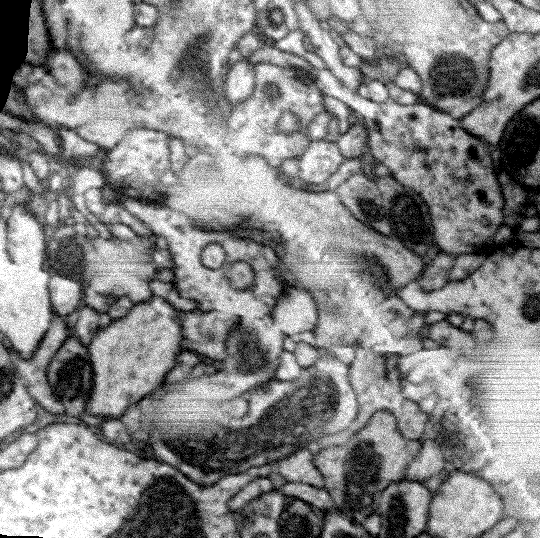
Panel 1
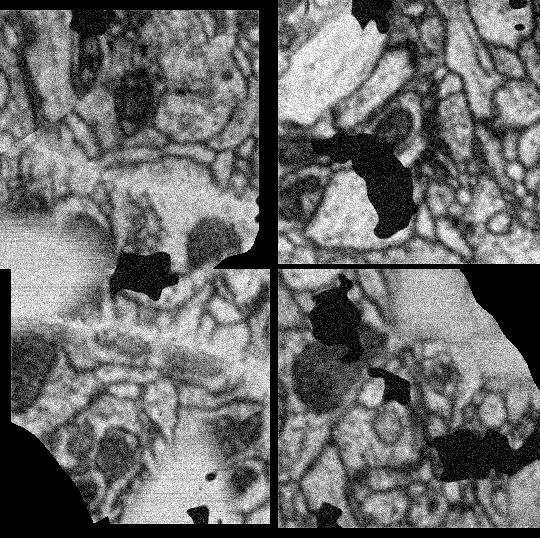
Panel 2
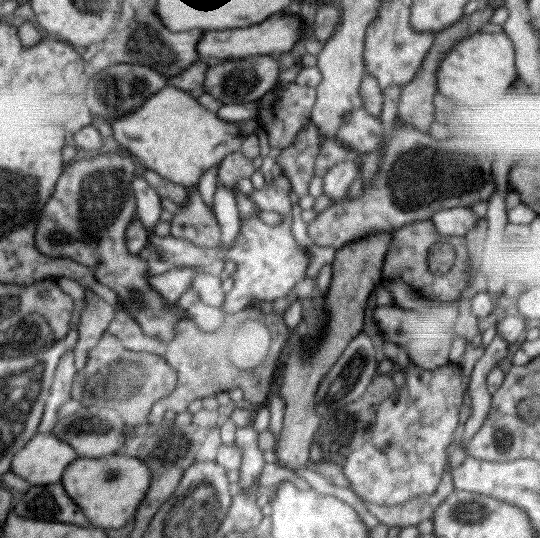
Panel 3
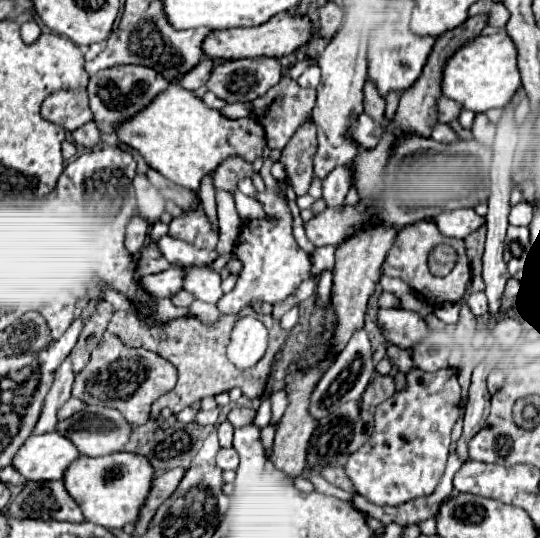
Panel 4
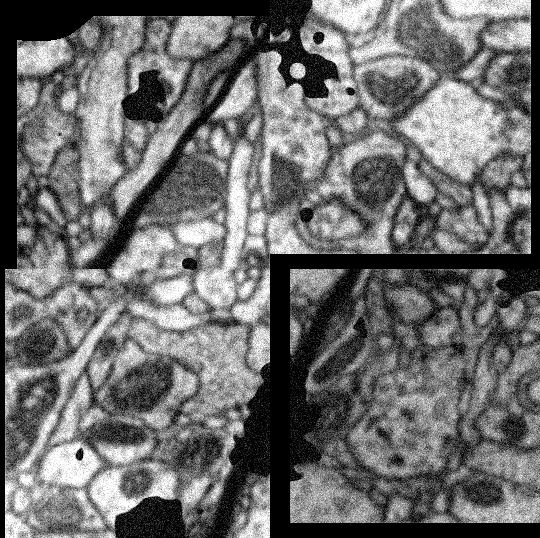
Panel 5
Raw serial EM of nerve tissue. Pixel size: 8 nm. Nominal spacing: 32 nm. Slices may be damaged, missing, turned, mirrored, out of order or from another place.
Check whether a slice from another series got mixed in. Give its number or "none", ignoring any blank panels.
none

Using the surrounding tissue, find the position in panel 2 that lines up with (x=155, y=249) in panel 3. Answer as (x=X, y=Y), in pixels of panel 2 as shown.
(x=149, y=306)

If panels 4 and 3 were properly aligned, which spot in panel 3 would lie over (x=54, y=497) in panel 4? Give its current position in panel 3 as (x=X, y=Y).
(x=56, y=499)

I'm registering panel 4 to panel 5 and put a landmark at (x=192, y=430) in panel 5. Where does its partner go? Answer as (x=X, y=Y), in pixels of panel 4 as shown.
(x=170, y=421)

